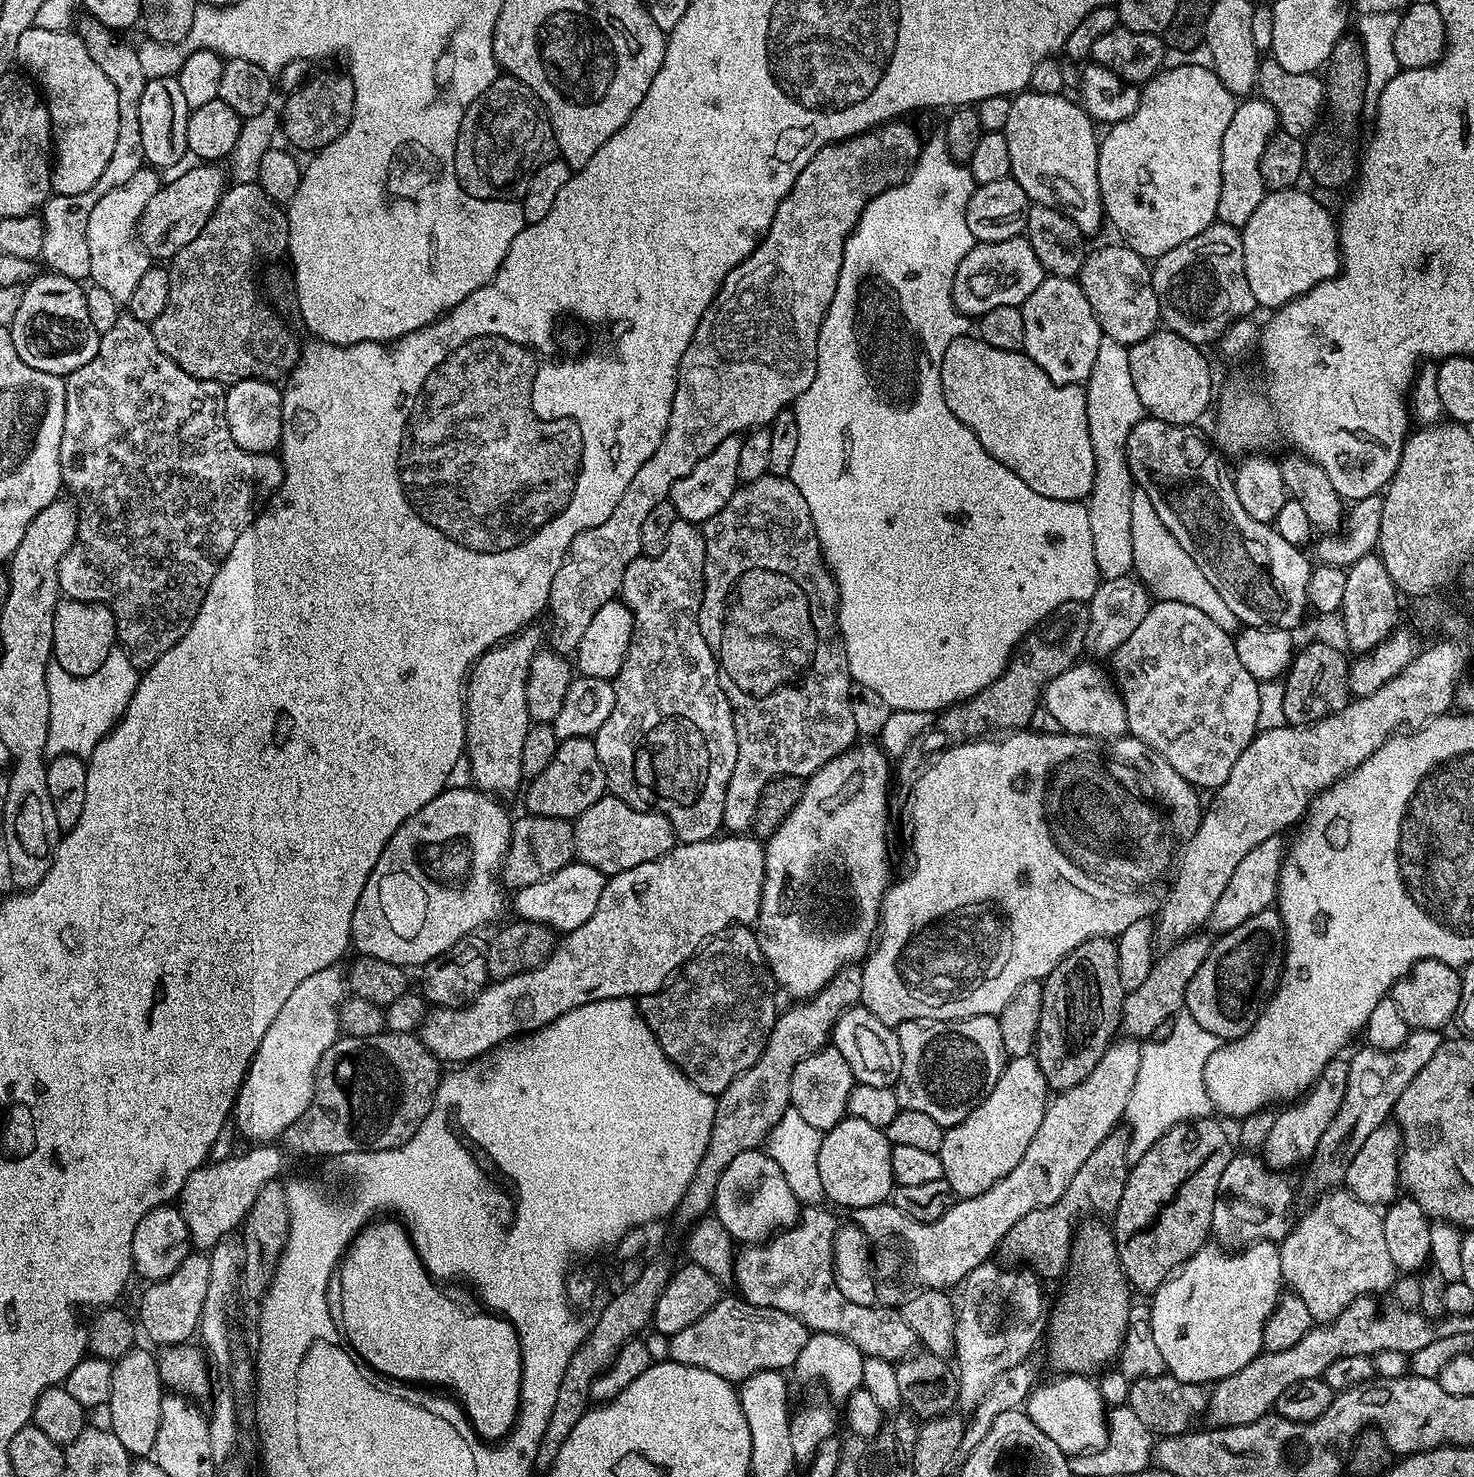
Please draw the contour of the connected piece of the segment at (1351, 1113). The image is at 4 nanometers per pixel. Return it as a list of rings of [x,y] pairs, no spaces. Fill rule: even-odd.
[[[1437,1030],[1409,1031],[1406,1042],[1394,1050],[1378,1050],[1371,1046],[1363,1046],[1348,1060],[1346,1074],[1346,1094],[1342,1098],[1342,1106],[1338,1114],[1334,1114],[1334,1122],[1326,1126],[1326,1134],[1318,1142],[1316,1151],[1310,1158],[1312,1173],[1308,1176],[1308,1188],[1315,1194],[1323,1194],[1329,1190],[1336,1190],[1343,1185],[1344,1175],[1354,1158],[1358,1154],[1362,1142],[1374,1134],[1382,1125],[1389,1123],[1395,1113],[1398,1098],[1402,1090],[1414,1082],[1418,1070],[1434,1058],[1442,1043],[1441,1033]]]

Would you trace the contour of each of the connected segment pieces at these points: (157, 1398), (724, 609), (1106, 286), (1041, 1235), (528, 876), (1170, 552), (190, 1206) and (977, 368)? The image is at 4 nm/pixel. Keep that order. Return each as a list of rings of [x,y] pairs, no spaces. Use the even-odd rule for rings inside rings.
[[[132,1347],[125,1356],[113,1363],[112,1385],[106,1412],[112,1415],[110,1431],[116,1435],[118,1442],[122,1442],[122,1446],[126,1446],[129,1456],[148,1458],[152,1456],[154,1440],[158,1438],[158,1422],[166,1389],[160,1380],[157,1357],[151,1356],[146,1349],[140,1347]]]
[[[767,473],[762,477],[743,483],[737,487],[726,506],[714,514],[702,525],[702,535],[706,546],[704,559],[704,593],[700,603],[700,613],[696,621],[700,623],[702,638],[710,646],[716,656],[716,673],[720,676],[720,685],[732,707],[734,718],[734,734],[738,742],[738,758],[734,758],[734,774],[730,774],[730,782],[726,786],[726,802],[724,803],[723,827],[732,834],[744,834],[753,827],[758,810],[758,798],[762,798],[762,790],[777,776],[798,776],[807,778],[815,776],[826,762],[840,756],[857,743],[856,712],[848,699],[852,696],[854,681],[848,672],[848,659],[844,649],[844,639],[840,636],[838,605],[840,595],[836,589],[836,580],[828,565],[824,562],[824,553],[820,551],[820,539],[816,533],[814,522],[810,518],[809,506],[798,486],[785,476]]]
[[[1117,244],[1097,252],[1089,251],[1080,268],[1078,283],[1094,310],[1101,333],[1109,340],[1131,346],[1157,331],[1161,323],[1160,307],[1158,294],[1154,294],[1149,261],[1133,248]]]
[[[1117,1126],[1110,1135],[1086,1158],[1084,1165],[1074,1174],[1066,1194],[1045,1208],[1035,1208],[1026,1214],[1026,1218],[1018,1218],[1014,1226],[1000,1241],[999,1251],[1008,1262],[1016,1266],[1027,1266],[1040,1277],[1041,1281],[1056,1280],[1067,1273],[1072,1259],[1072,1241],[1078,1231],[1076,1219],[1087,1212],[1101,1212],[1111,1217],[1118,1210],[1118,1202],[1122,1202],[1122,1190],[1128,1181],[1130,1161],[1128,1147],[1132,1134],[1127,1127]]]
[[[523,814],[524,816],[515,817],[512,820],[512,830],[508,838],[508,851],[504,854],[502,865],[502,876],[506,881],[508,879],[509,889],[525,888],[539,880],[550,878],[558,870],[562,870],[567,864],[573,863],[576,855],[574,846],[574,834],[572,833],[572,824],[564,820],[561,816],[534,816]]]
[[[1133,487],[1130,494],[1130,539],[1134,549],[1132,566],[1135,575],[1157,601],[1181,600],[1186,602],[1186,606],[1194,606],[1194,610],[1202,610],[1202,614],[1206,614],[1214,626],[1222,626],[1222,630],[1230,634],[1237,631],[1238,621],[1234,610],[1230,610],[1230,606],[1226,606],[1225,600],[1218,595],[1218,590],[1210,586],[1206,574],[1202,574],[1202,570],[1198,570],[1198,562],[1194,562],[1194,558],[1182,550],[1178,538],[1166,530],[1146,490],[1138,487]]]
[[[254,1146],[251,1148],[254,1149],[242,1153],[241,1156],[228,1156],[225,1160],[213,1159],[211,1162],[205,1162],[198,1170],[192,1171],[187,1176],[178,1197],[178,1207],[187,1224],[191,1245],[195,1249],[211,1250],[221,1240],[231,1235],[231,1231],[243,1223],[250,1206],[254,1206],[254,1198],[258,1198],[258,1190],[262,1190],[264,1184],[281,1175],[279,1172],[284,1168],[284,1156],[276,1149],[276,1146]]]
[[[969,334],[954,338],[950,346],[946,346],[946,354],[942,358],[942,394],[946,398],[946,406],[975,434],[978,442],[995,460],[1002,462],[1030,490],[1055,500],[1083,501],[1092,493],[1096,477],[1094,450],[1090,442],[1088,415],[1086,414],[1087,391],[1078,384],[1056,384],[1021,350],[998,350],[998,346],[990,346],[986,341]]]

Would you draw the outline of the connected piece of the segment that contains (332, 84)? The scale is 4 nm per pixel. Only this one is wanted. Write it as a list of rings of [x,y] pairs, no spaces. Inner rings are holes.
[[[340,72],[309,75],[299,85],[301,88],[290,93],[288,101],[282,105],[282,136],[289,140],[287,143],[293,149],[301,148],[307,154],[315,153],[334,142],[334,138],[338,138],[350,126],[354,114],[354,82],[351,76]]]

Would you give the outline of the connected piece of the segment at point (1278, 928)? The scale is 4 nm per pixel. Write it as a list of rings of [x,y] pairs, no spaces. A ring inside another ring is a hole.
[[[1275,907],[1262,910],[1262,914],[1254,914],[1254,918],[1246,918],[1242,926],[1234,926],[1234,930],[1223,933],[1213,943],[1210,954],[1206,954],[1206,962],[1198,966],[1198,974],[1190,978],[1190,986],[1186,986],[1184,1008],[1187,1015],[1202,1026],[1202,1030],[1210,1030],[1217,1041],[1227,1042],[1242,1038],[1254,1026],[1260,1017],[1266,1001],[1276,991],[1280,983],[1280,972],[1284,969],[1284,923]]]

